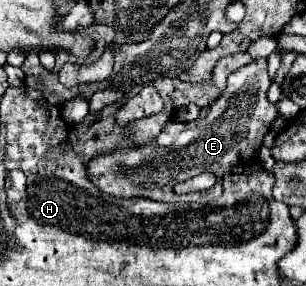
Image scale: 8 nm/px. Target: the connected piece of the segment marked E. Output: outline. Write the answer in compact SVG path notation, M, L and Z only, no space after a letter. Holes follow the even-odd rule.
M267 58L253 60L251 64L239 68L237 72L233 72L229 76L227 88L223 90L223 94L213 104L209 104L207 108L201 108L203 112L201 112L201 116L197 120L177 122L177 120L170 119L165 124L159 140L155 140L153 144L143 146L143 148L129 148L127 152L125 150L117 150L113 154L101 154L101 156L93 158L87 164L89 180L95 182L99 190L103 190L105 194L111 194L115 198L141 196L141 198L151 198L151 200L157 200L157 202L211 202L211 200L217 200L221 196L221 176L231 166L235 166L235 164L239 164L243 160L249 160L253 156L255 148L261 146L265 132L269 132L269 126L273 124L273 120L277 116L275 104L271 104L265 98L265 92L267 92L269 84L271 84L271 78L269 78L269 72L267 72ZM205 170L213 172L217 176L217 184L211 190L183 194L183 196L173 194L175 182L187 180L187 178L191 178L195 174L201 174Z

